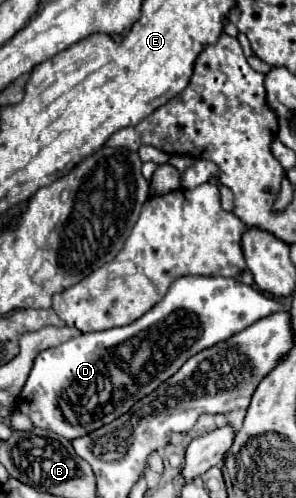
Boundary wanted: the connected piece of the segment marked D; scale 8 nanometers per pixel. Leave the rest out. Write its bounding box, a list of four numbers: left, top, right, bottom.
[16,276,280,440]

